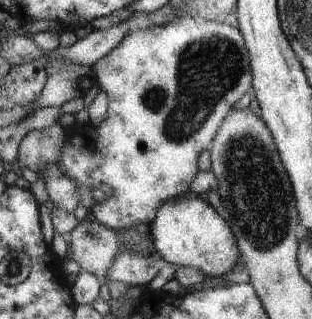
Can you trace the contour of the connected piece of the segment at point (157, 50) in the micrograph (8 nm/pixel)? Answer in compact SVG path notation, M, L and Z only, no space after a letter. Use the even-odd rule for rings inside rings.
M183 16L164 26L153 26L144 30L127 32L123 41L114 47L107 55L98 59L94 64L94 70L97 77L97 88L103 89L108 95L107 117L98 125L96 129L87 129L83 144L80 147L74 147L65 143L61 150L60 161L57 165L62 172L72 177L80 187L80 204L86 207L90 212L90 217L97 222L110 227L115 231L124 231L127 228L135 227L139 222L149 222L151 213L169 198L183 196L190 193L190 183L197 175L197 160L201 151L209 148L217 130L223 123L227 114L233 109L233 104L239 101L245 93L250 92L252 86L252 69L250 66L250 55L244 40L243 34L239 28L234 28L226 22L214 22L203 19L196 19L191 16ZM101 185L109 185L115 190L115 193L109 197L103 197L99 194Z

